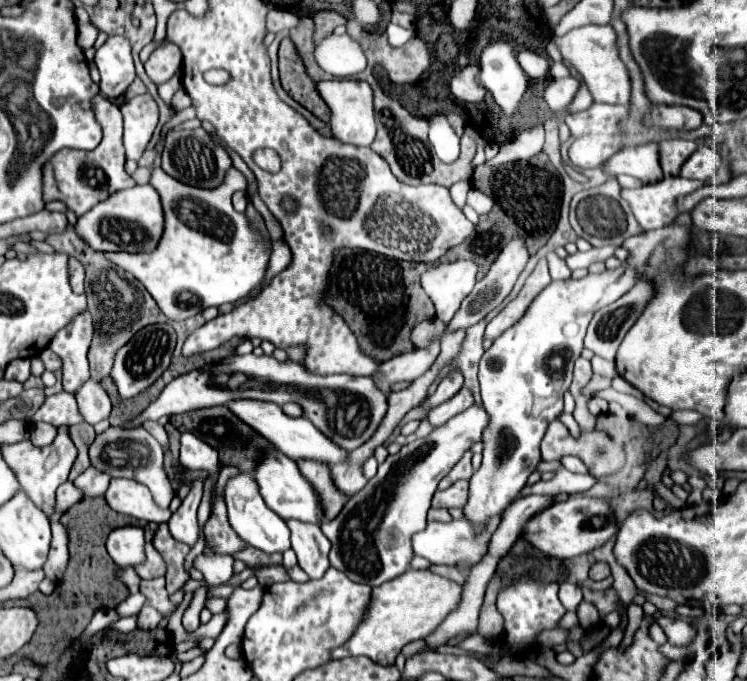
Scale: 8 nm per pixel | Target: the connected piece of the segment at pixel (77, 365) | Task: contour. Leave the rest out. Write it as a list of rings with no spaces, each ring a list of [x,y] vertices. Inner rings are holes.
[[[79,312],[49,342],[49,348],[63,360],[63,390],[75,394],[89,380],[87,350],[91,344],[91,314]]]

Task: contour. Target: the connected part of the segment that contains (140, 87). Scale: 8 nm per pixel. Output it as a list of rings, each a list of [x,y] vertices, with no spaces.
[[[136,77],[133,83],[129,86],[126,92],[122,95],[123,101],[118,100],[118,104],[121,105],[124,102],[127,102],[128,99],[132,99],[135,96],[144,94],[147,91],[146,86],[141,81],[140,78]]]

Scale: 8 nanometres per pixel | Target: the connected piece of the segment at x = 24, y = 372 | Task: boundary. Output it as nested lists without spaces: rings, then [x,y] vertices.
[[[29,358],[23,360],[13,360],[7,370],[5,370],[5,380],[17,380],[17,382],[25,382],[31,376],[29,370]]]

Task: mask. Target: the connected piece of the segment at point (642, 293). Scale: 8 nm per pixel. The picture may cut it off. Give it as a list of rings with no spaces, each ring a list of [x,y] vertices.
[[[639,280],[627,294],[623,294],[617,302],[605,306],[603,310],[595,312],[589,328],[587,328],[587,336],[585,336],[585,348],[593,350],[597,356],[613,362],[615,360],[615,354],[617,354],[617,348],[623,340],[623,336],[629,332],[629,328],[637,322],[637,318],[643,314],[645,306],[653,300],[655,296],[655,284],[651,280]]]

